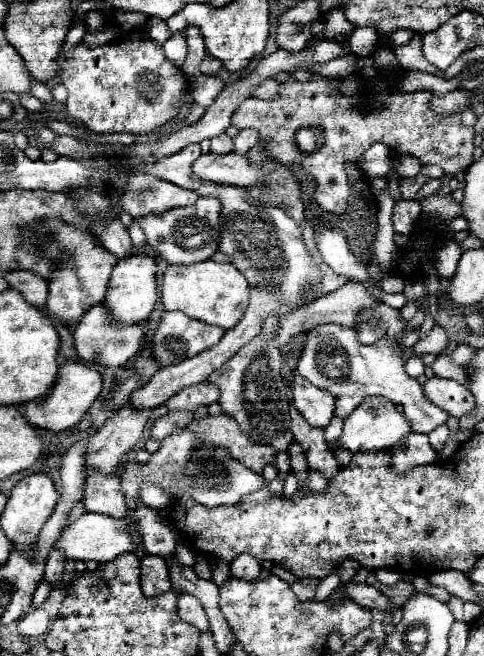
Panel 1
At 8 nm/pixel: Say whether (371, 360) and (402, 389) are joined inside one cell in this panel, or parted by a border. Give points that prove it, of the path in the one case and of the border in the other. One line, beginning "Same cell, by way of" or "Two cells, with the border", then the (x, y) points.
Same cell, by way of (385, 377)

